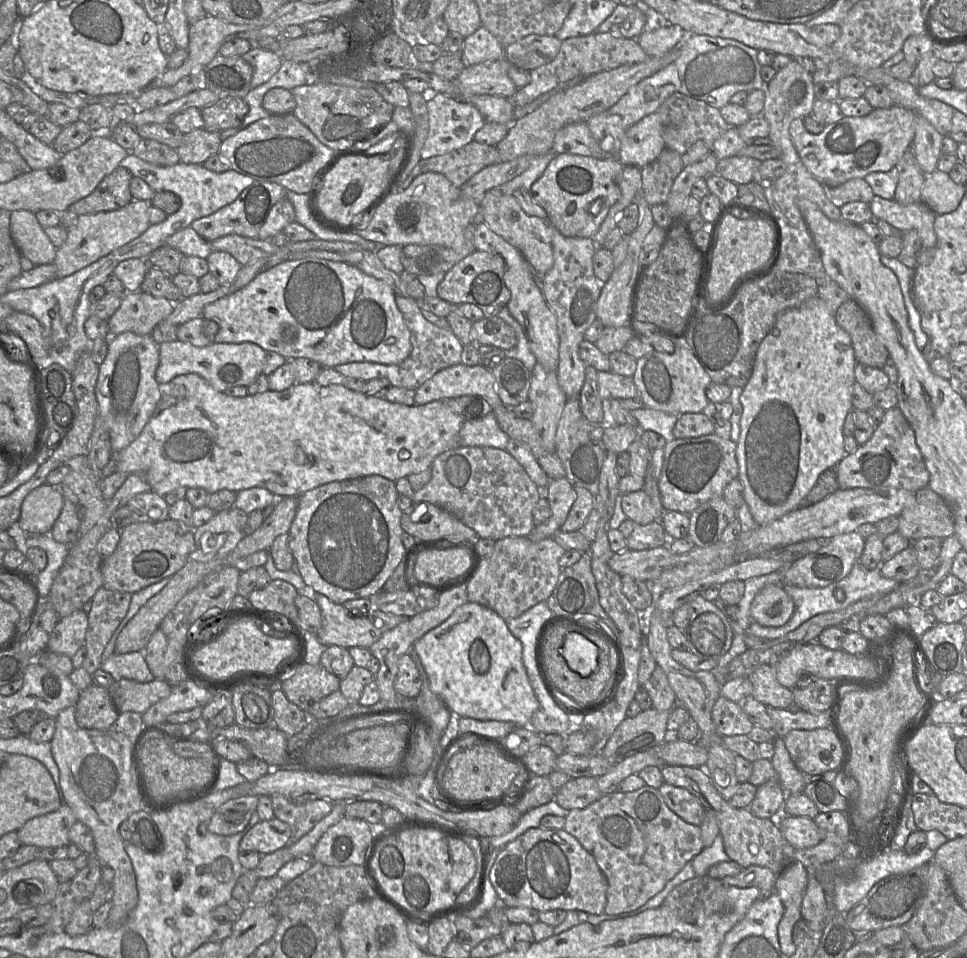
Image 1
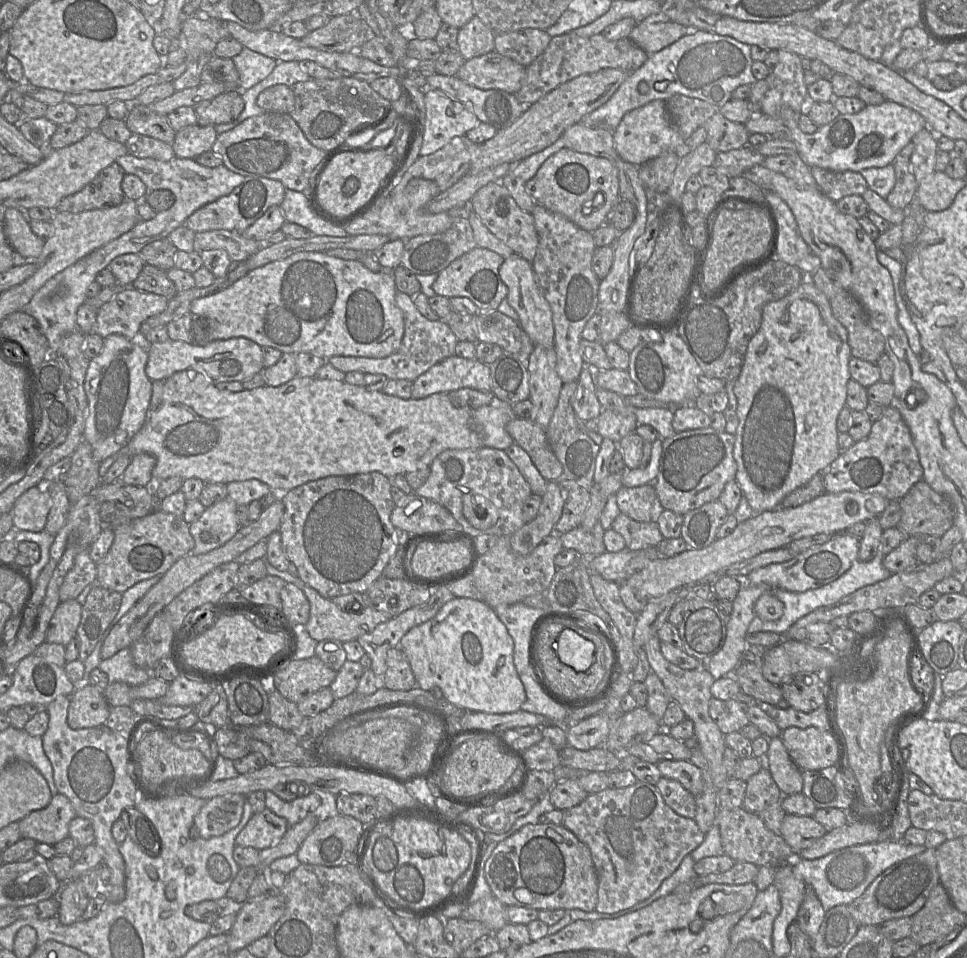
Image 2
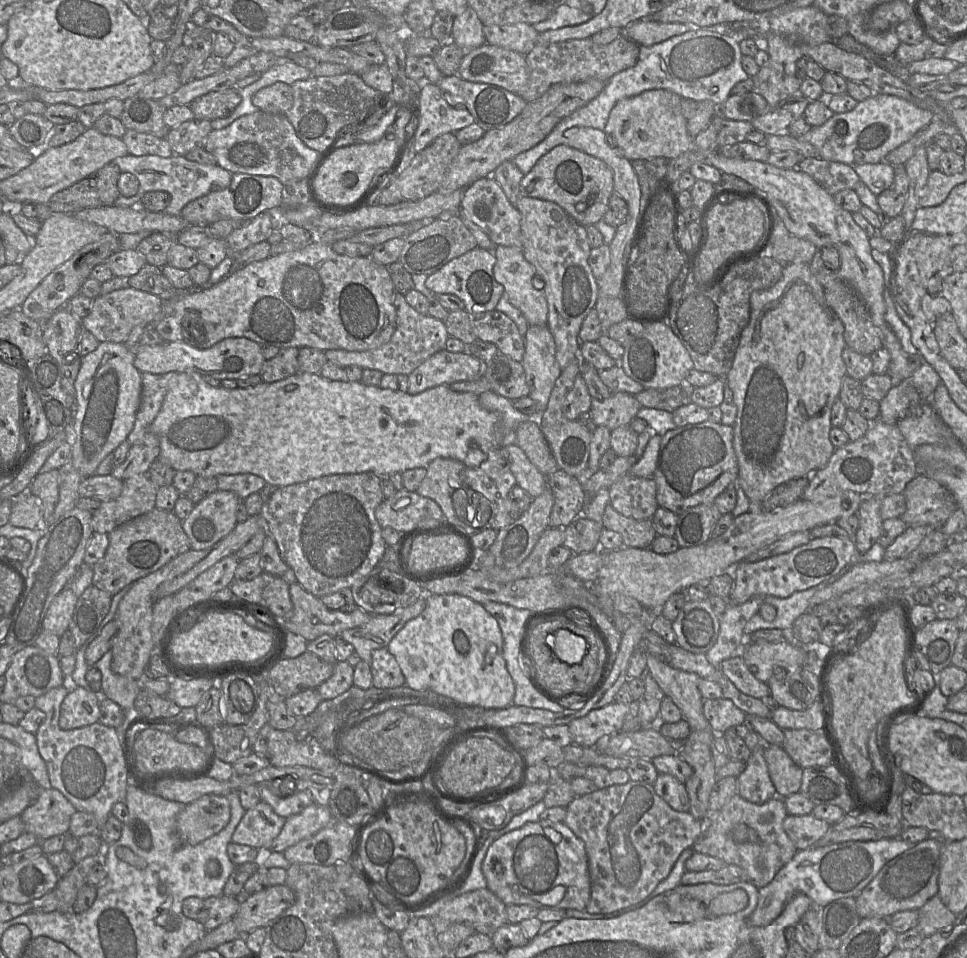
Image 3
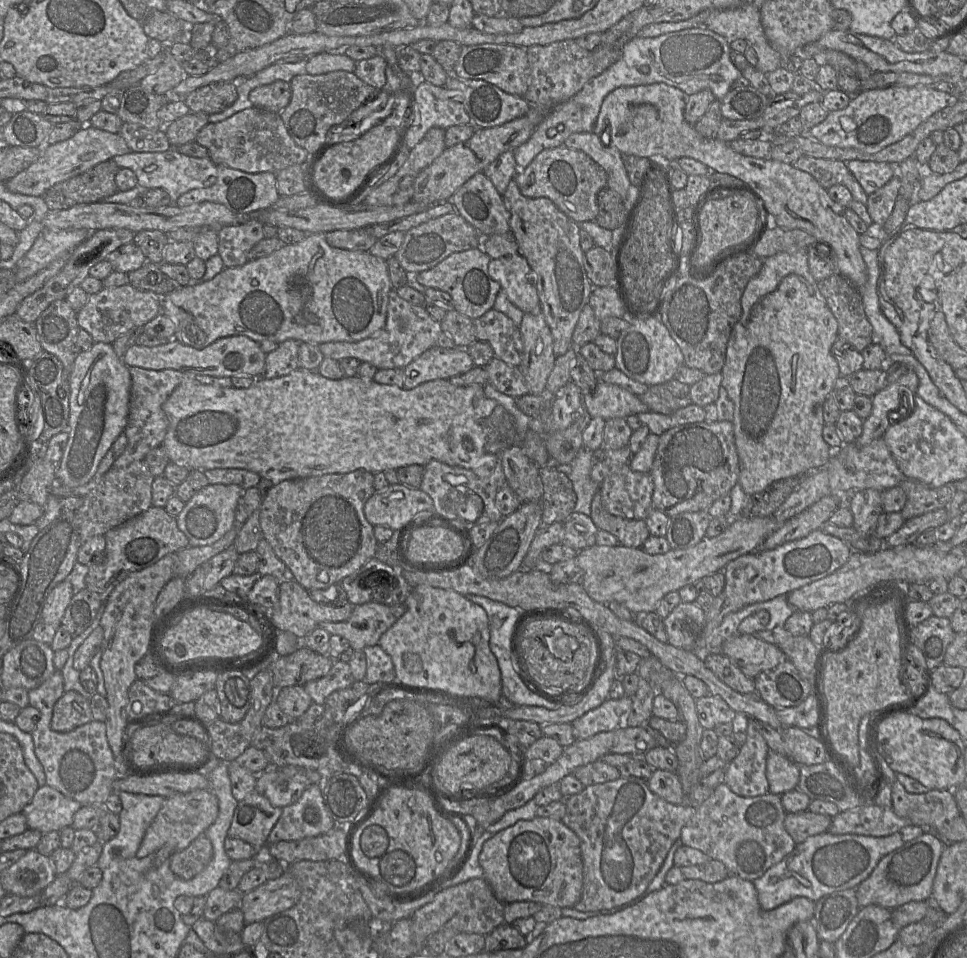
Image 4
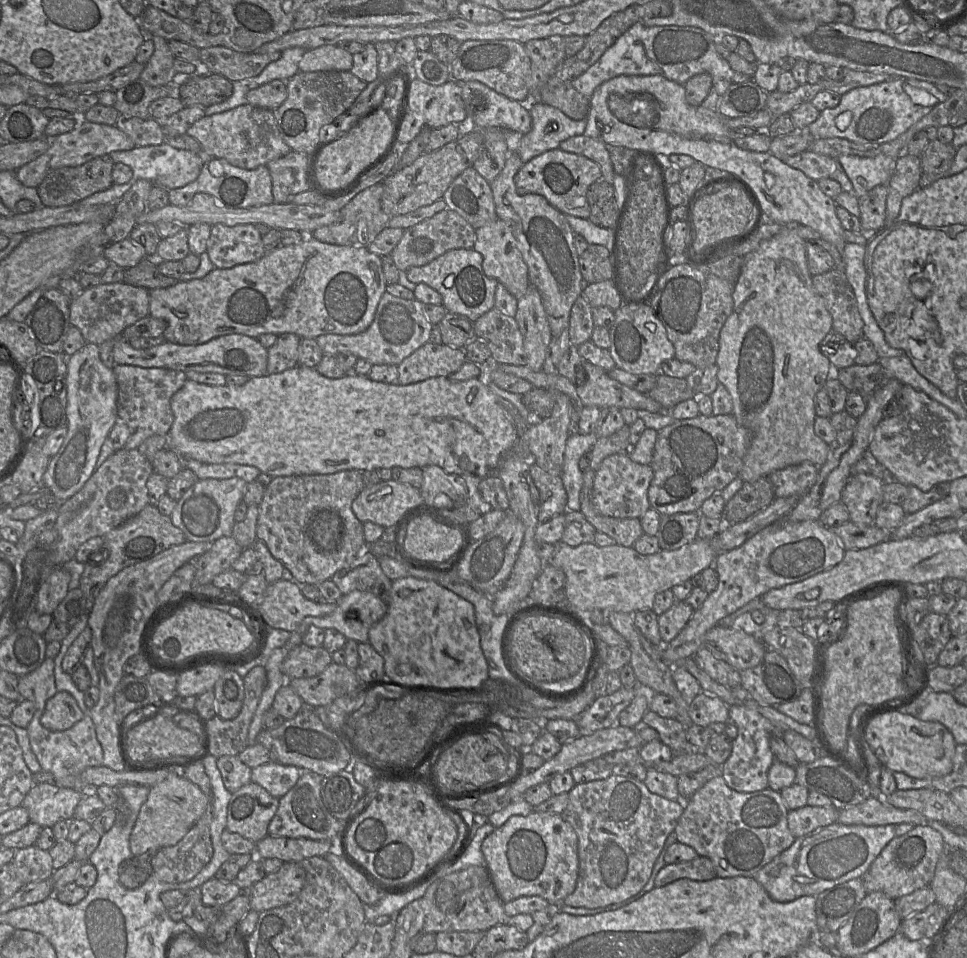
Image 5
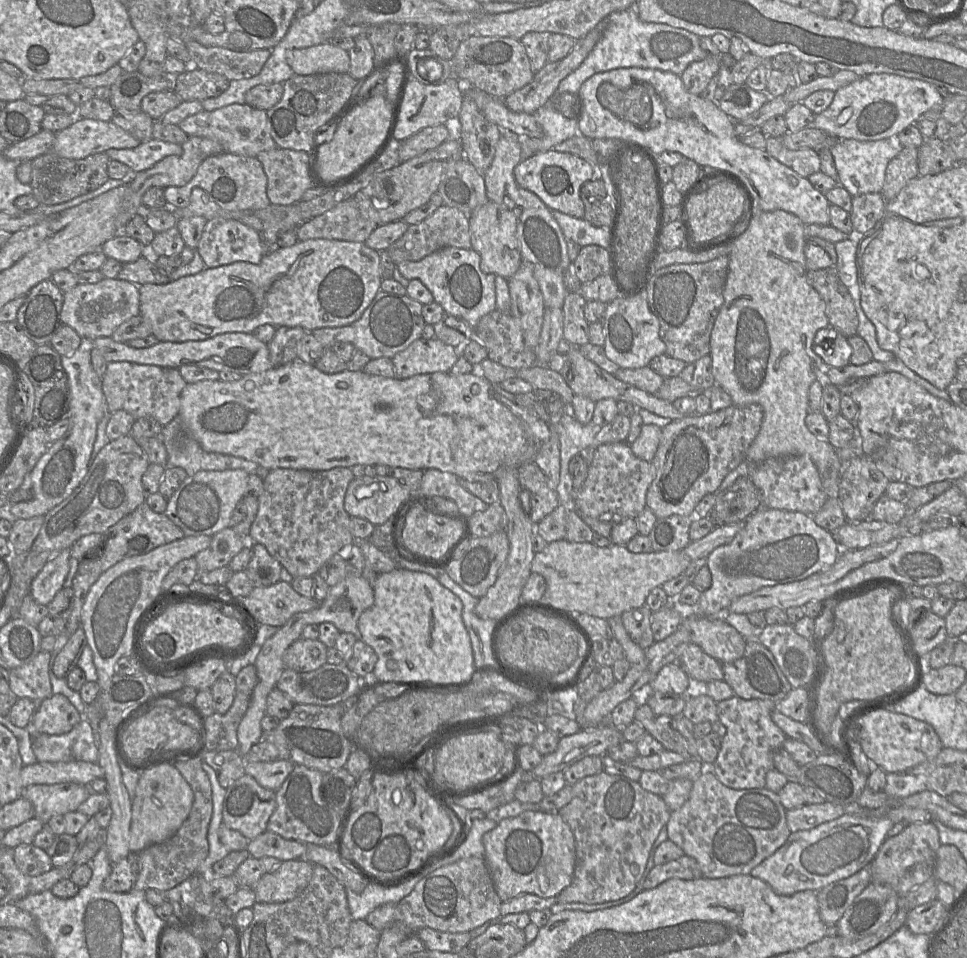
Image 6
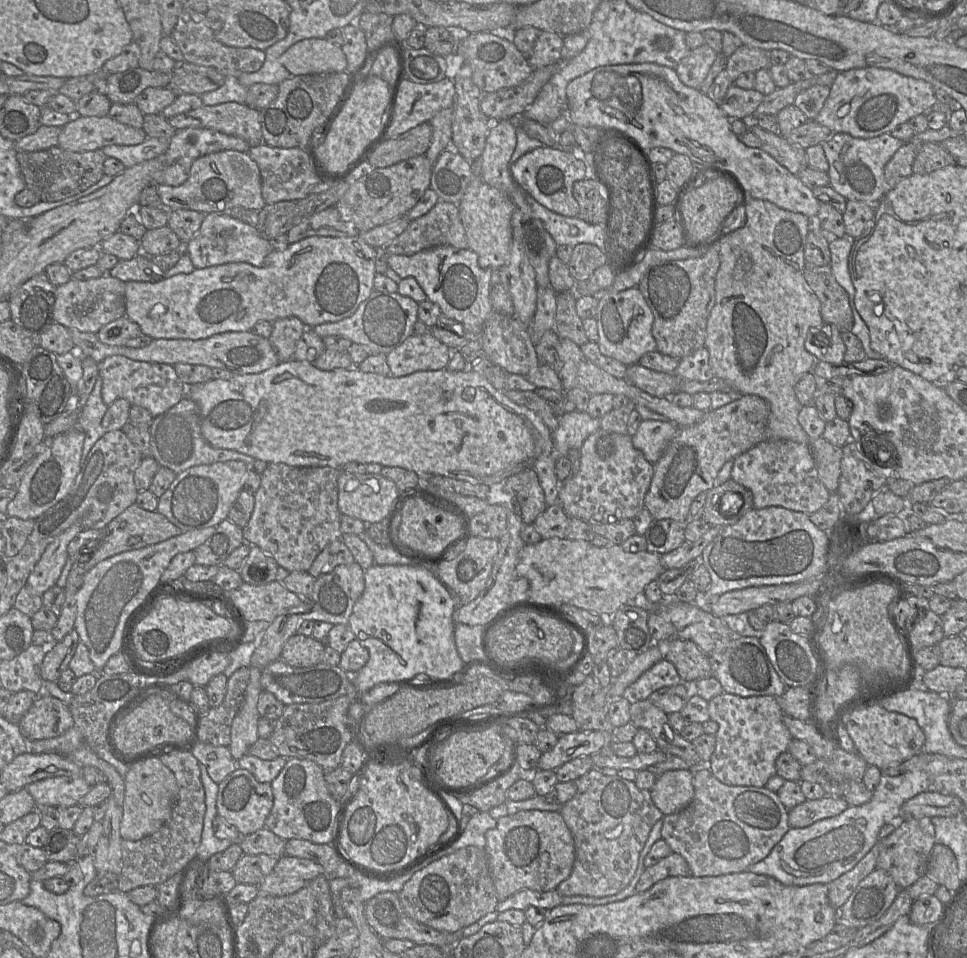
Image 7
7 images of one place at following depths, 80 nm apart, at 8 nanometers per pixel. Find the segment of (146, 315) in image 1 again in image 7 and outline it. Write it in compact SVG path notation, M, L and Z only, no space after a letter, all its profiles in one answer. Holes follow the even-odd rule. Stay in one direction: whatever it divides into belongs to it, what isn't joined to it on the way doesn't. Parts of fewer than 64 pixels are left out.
M108 274L88 280L71 278L56 288L53 321L67 328L96 334L104 325L125 316L125 288L124 281Z

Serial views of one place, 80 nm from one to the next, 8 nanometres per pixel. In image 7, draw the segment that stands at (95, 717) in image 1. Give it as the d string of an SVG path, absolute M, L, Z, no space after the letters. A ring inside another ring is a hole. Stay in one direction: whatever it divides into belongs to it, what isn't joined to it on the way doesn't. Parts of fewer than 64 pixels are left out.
M48 694L39 695L18 724L26 740L55 738L73 725L68 706Z

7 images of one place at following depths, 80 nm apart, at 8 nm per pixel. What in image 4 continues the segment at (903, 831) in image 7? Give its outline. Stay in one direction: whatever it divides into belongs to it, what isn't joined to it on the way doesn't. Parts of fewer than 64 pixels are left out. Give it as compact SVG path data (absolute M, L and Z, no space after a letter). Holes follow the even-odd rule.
M924 833L885 855L868 878L856 888L860 908L878 905L893 910L911 901L925 901L932 895L933 882L945 843Z

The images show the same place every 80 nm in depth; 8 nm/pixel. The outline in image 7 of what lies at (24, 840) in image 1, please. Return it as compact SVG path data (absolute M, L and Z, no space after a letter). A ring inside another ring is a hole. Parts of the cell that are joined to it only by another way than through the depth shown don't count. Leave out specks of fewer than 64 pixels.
M65 776L47 778L25 787L33 797L36 806L69 807L77 805L90 790L83 777Z

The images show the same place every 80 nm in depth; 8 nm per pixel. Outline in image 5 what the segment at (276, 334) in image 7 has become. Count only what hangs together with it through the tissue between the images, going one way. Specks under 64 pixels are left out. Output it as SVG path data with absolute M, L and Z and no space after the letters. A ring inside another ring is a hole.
M294 333L278 335L276 342L267 349L267 374L276 374L299 365L301 337Z

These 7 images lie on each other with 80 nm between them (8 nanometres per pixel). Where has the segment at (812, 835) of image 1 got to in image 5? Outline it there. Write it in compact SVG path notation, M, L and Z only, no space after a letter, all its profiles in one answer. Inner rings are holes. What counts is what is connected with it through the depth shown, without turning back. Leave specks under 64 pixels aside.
M806 805L788 812L788 828L795 838L799 838L822 827L836 823L839 813L840 810L833 805Z

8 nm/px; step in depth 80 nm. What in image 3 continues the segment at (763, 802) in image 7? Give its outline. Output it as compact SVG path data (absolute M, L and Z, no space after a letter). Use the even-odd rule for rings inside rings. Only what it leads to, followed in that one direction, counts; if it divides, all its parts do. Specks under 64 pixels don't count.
M734 795L719 811L710 810L701 820L702 832L692 845L694 852L719 858L727 864L737 865L743 868L747 875L747 881L758 889L768 885L777 872L787 864L798 851L792 840L783 828L783 822L788 812L783 798L776 796L763 804L755 804ZM739 823L745 823L759 834L759 843L734 842L731 838L731 830Z

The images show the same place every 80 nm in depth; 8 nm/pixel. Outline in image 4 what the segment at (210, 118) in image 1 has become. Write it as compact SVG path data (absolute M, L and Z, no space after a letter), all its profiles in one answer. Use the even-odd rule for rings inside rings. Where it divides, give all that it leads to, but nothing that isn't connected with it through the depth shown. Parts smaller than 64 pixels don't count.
M216 82L190 92L184 103L192 113L216 114L231 106L237 99L236 86L231 82Z

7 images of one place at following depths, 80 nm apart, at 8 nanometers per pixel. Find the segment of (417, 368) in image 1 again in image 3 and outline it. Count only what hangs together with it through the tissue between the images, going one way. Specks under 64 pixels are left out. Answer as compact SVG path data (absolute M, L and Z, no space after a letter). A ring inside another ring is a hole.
M403 294L393 295L393 305L396 309L396 328L391 339L384 345L367 351L326 350L327 361L342 368L356 365L362 369L375 369L383 374L411 374L418 366L433 354L444 350L449 334L442 320L429 315L422 315L413 309Z

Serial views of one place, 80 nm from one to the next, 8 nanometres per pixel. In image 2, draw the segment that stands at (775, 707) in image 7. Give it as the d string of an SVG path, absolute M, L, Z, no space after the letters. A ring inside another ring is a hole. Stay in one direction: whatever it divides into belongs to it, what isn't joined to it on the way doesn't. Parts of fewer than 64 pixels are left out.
M766 756L757 757L762 761L760 771L747 781L743 808L752 813L759 813L771 805L780 803L783 795L767 767Z

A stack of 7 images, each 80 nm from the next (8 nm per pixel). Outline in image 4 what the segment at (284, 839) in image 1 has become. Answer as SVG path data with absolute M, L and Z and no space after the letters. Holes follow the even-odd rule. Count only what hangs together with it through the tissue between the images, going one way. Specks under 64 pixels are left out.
M254 791L238 801L228 837L241 839L256 849L263 848L281 813L282 808L274 807L266 797Z

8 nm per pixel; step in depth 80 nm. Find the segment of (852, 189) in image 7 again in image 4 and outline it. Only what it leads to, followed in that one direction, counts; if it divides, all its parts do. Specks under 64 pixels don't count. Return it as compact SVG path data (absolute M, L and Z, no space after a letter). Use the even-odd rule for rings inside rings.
M853 159L847 161L846 165L868 195L886 185L896 175L896 166L888 162Z

